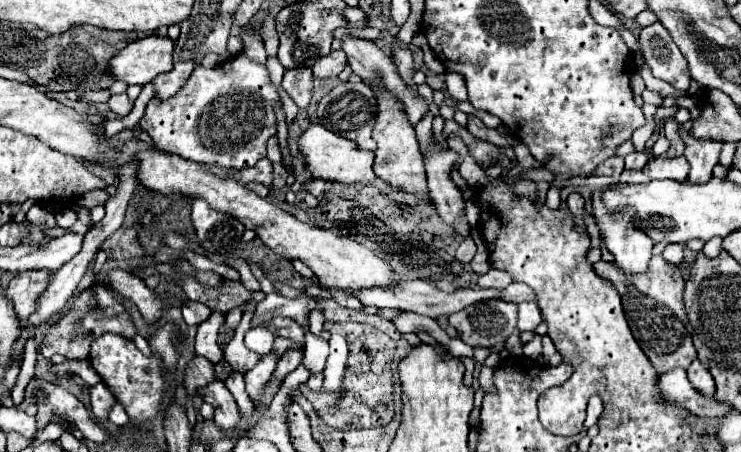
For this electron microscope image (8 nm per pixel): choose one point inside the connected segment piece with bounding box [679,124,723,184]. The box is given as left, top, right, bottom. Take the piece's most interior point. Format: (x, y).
(702, 154)

